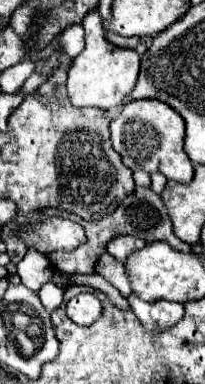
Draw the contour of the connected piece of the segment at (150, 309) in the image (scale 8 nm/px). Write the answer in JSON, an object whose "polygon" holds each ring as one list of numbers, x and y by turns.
{"polygon":[[131,294,129,304,133,308,133,314,139,318,141,326,149,332,163,332,163,330,171,328,175,322,179,322,185,314,183,304,169,302,169,300,145,302]]}

